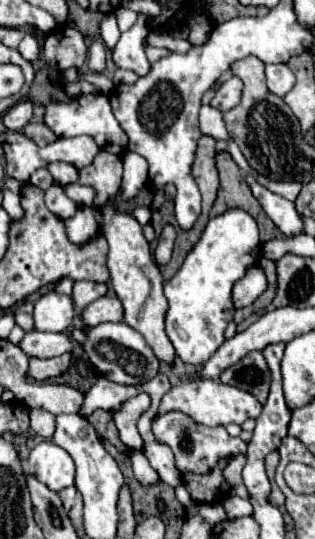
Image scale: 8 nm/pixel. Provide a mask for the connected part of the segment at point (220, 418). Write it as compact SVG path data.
M197 378L189 380L181 386L173 386L163 398L157 416L165 412L179 410L187 416L191 416L197 424L205 426L225 426L225 424L243 424L247 418L257 418L261 414L261 404L257 398L253 398L249 392L243 392L233 386L225 386L219 380L207 380L207 378Z

